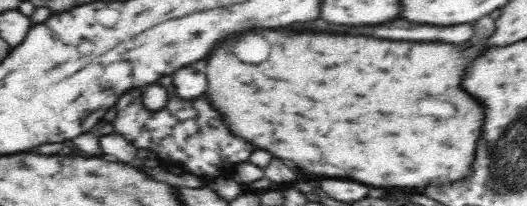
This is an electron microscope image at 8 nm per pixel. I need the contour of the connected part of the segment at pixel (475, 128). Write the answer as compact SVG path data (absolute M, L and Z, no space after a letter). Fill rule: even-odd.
M257 28L259 34L271 42L269 60L261 64L243 62L237 56L231 56L225 48L227 44L213 46L211 54L205 58L205 76L207 76L207 90L205 98L207 102L221 114L227 130L247 140L259 150L265 150L281 160L291 160L297 164L297 168L307 170L317 176L329 176L329 178L351 178L355 182L367 184L367 186L425 186L425 184L449 184L453 180L459 180L467 174L471 168L475 142L481 134L481 108L475 104L473 98L469 98L461 88L459 80L463 70L467 68L471 54L467 56L461 48L455 48L451 44L421 44L421 42L397 42L397 40L379 40L373 36L351 36L351 34L331 34L331 32L309 32L309 30L269 30L269 28Z

